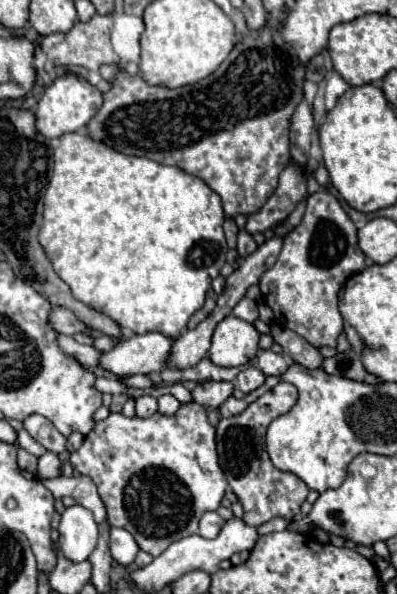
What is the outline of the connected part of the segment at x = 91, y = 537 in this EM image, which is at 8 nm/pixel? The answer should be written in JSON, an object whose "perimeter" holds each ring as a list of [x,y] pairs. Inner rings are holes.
{"perimeter":[[[80,505],[64,509],[58,533],[64,557],[74,563],[88,559],[98,541],[98,525],[94,521],[94,515]]]}

